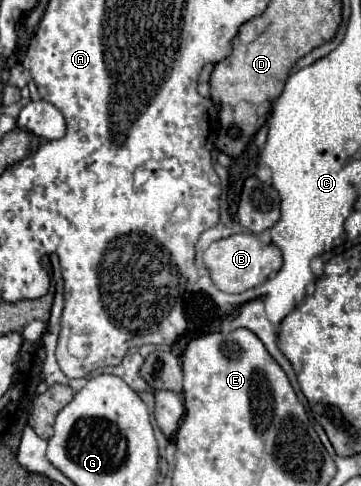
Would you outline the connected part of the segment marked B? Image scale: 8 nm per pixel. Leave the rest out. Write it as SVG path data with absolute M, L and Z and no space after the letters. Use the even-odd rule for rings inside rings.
M266 230L259 235L235 233L225 239L215 241L203 253L205 267L209 269L209 275L211 275L217 289L221 289L225 293L243 293L247 289L253 289L253 287L265 283L265 279L269 279L273 273L277 273L283 267L283 257L281 257L279 247L275 247L273 243L263 245L263 236L266 233L270 232Z

